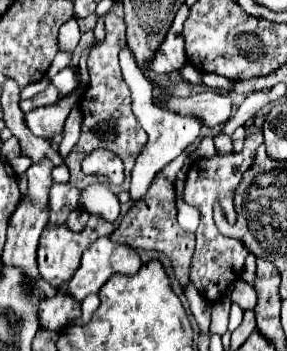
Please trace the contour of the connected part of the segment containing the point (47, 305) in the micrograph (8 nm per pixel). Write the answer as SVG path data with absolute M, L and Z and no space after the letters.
M59 289L57 297L41 301L39 315L41 315L43 329L61 331L61 329L67 329L75 319L81 317L81 303L77 303L75 299L71 301L71 297L65 297L63 291Z

